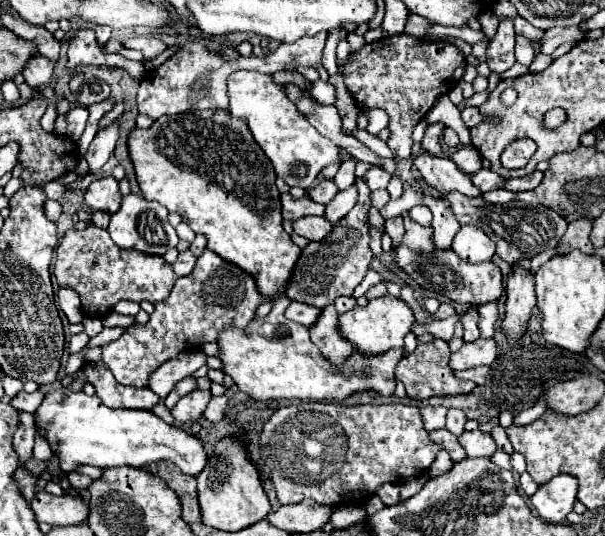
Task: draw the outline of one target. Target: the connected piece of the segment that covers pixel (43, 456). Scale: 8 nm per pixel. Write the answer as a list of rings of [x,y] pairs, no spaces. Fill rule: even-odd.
[[[41,435],[35,436],[33,458],[37,461],[47,461],[53,455],[48,441]]]

